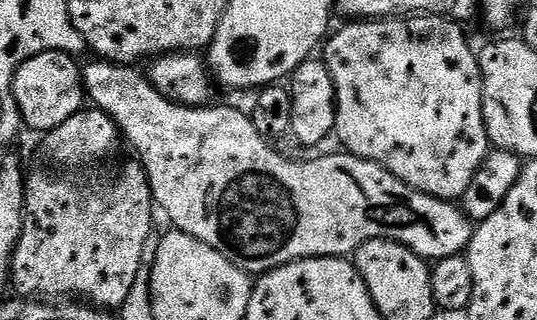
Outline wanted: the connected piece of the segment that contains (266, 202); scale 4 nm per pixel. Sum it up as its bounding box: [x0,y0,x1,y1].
[82,60,474,276]

